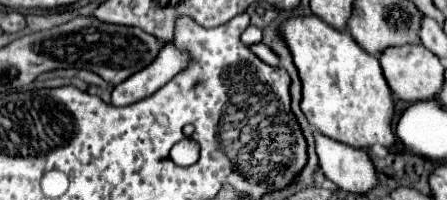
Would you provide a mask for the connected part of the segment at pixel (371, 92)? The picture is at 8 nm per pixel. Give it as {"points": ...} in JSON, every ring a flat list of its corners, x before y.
{"points":[[317,16,289,18,281,24,281,34,303,82,301,110,317,132,359,150,373,144,387,148,395,144,391,128,395,102,375,56,359,48,349,34,331,28]]}

